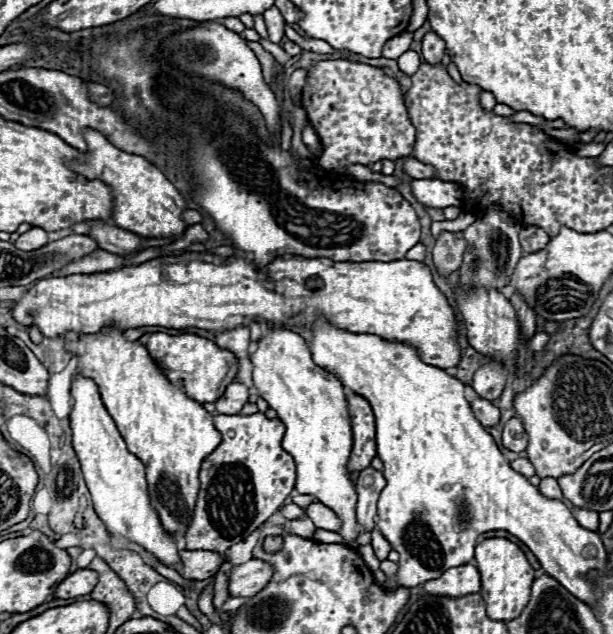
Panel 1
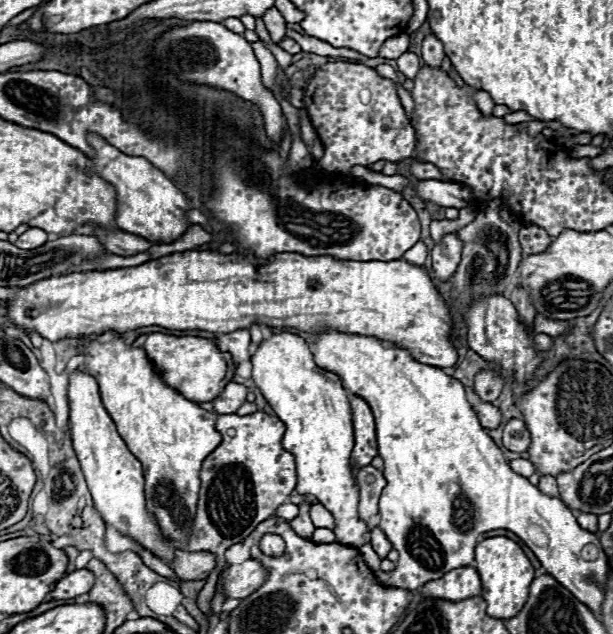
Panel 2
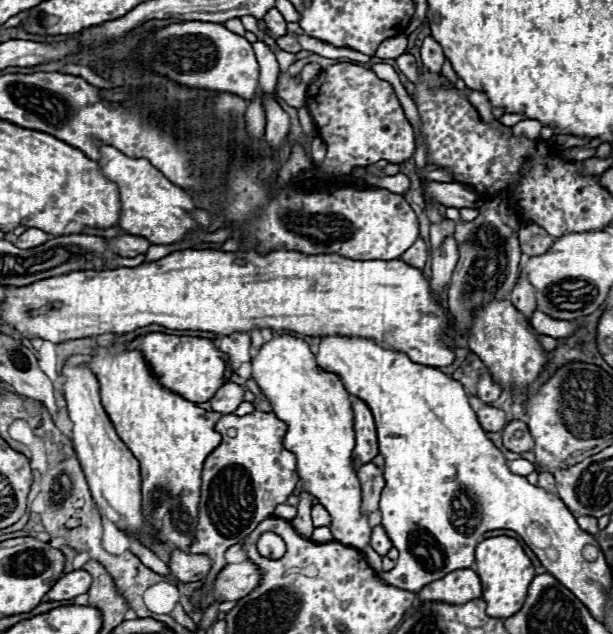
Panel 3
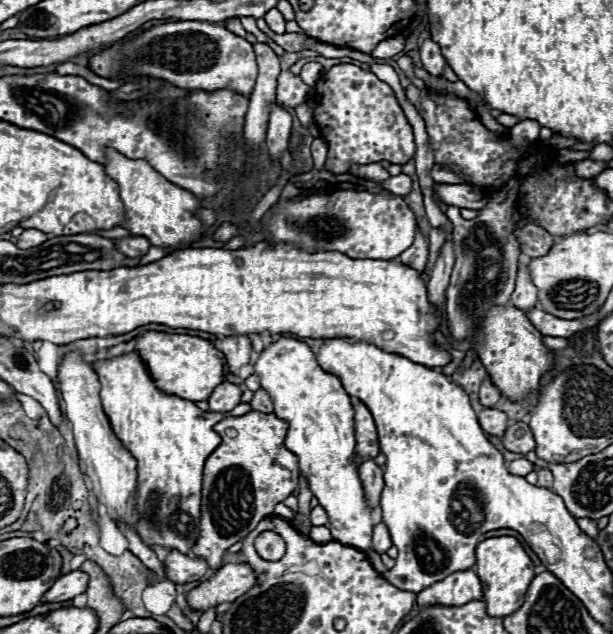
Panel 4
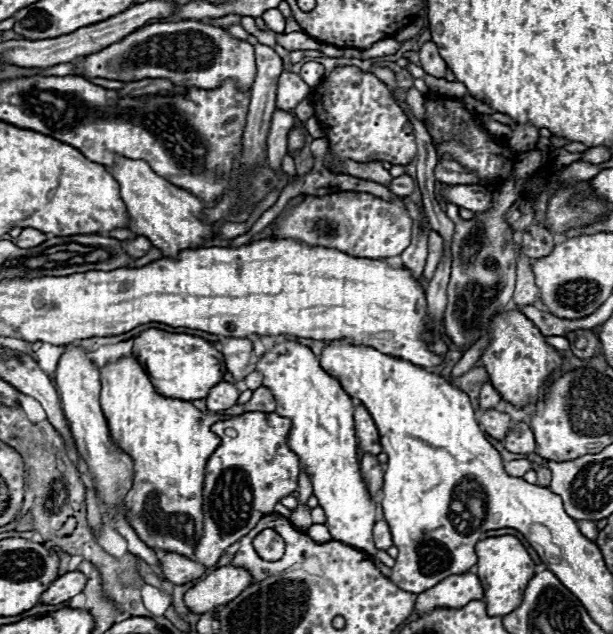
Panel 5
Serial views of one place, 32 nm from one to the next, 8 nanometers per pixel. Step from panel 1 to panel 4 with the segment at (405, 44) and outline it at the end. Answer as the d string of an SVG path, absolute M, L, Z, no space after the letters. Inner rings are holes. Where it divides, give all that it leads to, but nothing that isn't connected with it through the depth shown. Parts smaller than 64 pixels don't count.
M402 36L386 38L374 48L374 52L370 56L372 58L392 58L404 50L404 44L406 44L406 38L402 38Z

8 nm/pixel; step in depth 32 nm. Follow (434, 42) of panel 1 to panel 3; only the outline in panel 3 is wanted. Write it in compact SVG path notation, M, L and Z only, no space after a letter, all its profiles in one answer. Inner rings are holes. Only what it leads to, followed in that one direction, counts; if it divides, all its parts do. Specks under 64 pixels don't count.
M432 36L424 38L420 54L422 54L424 68L428 68L430 72L440 72L442 62L444 62L444 52L442 52L442 46Z

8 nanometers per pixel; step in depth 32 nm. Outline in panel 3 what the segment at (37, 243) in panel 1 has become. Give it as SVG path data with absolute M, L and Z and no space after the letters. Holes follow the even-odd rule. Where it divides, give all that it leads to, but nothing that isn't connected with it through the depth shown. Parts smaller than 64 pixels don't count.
M28 228L18 240L16 240L16 246L22 248L22 250L28 250L28 248L36 248L40 244L44 244L48 240L48 234L42 232L42 230L36 230L36 228Z

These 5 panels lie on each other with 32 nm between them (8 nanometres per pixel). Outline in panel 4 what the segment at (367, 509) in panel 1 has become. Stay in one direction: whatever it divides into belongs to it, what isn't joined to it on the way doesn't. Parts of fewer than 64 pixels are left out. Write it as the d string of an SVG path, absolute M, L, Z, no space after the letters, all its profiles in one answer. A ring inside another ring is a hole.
M366 460L360 464L358 468L362 486L364 486L364 496L366 496L366 504L368 508L376 508L378 500L380 500L380 492L384 488L384 478L382 478L382 468L374 464L374 460Z

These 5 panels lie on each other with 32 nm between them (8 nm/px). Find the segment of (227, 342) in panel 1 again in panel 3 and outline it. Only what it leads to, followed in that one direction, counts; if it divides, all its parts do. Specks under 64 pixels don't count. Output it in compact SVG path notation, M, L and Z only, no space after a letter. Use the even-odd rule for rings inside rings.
M236 332L220 338L220 350L230 356L232 370L238 370L242 362L250 362L250 334Z

